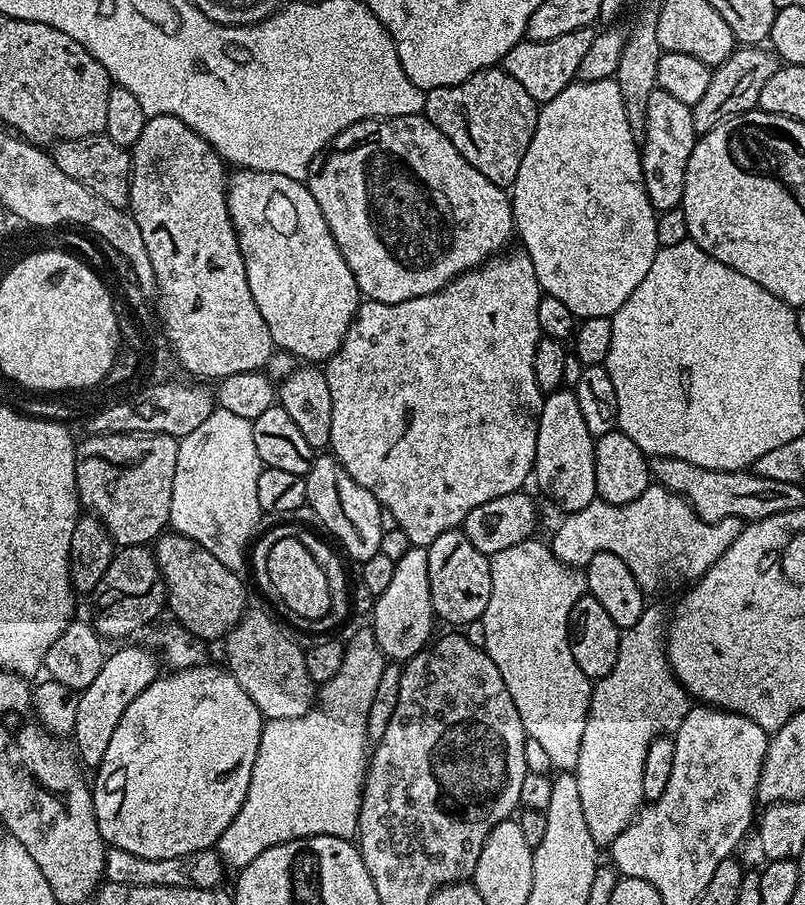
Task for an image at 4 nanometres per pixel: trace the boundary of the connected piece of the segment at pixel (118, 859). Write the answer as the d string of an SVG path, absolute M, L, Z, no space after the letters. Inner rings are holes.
M109 847L104 853L104 880L118 886L166 886L167 888L220 888L226 865L215 847L178 854L178 858L142 858L130 850Z

